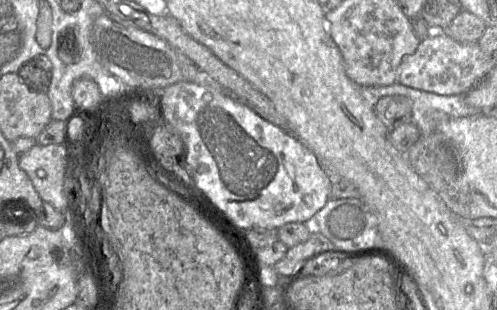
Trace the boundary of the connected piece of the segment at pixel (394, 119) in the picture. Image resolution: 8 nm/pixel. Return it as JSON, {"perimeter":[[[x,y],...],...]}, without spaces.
{"perimeter":[[[391,95],[380,98],[374,112],[389,132],[402,123],[411,121],[413,103],[405,96]]]}

